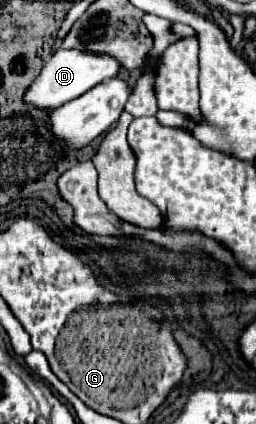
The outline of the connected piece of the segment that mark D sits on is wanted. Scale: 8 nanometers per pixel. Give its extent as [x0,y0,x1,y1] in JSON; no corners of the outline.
[23,50,119,112]

